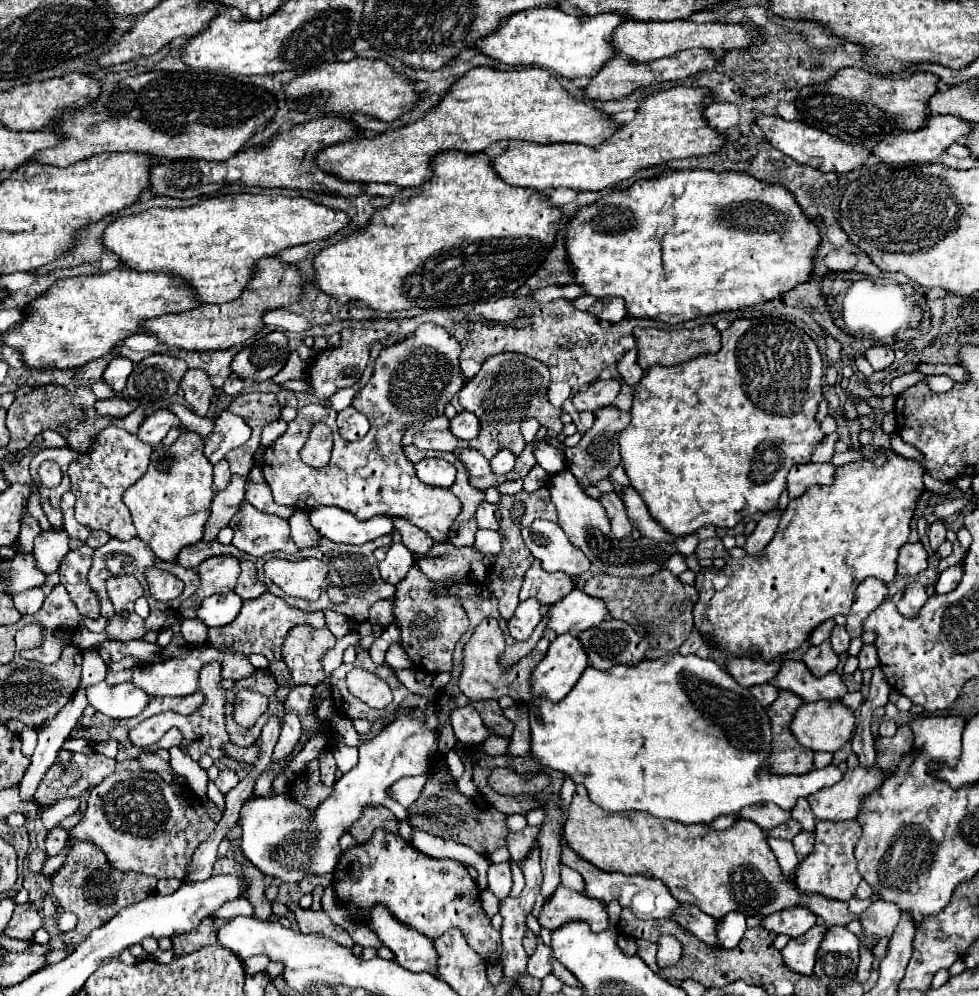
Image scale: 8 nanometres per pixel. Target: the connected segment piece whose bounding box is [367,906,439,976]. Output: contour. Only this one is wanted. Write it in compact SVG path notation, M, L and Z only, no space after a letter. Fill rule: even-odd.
M381 906L373 908L367 926L381 938L381 942L387 948L393 950L395 960L403 968L411 972L429 972L439 976L437 974L439 954L433 946L433 940L421 936L417 930L405 928L405 924L397 924L397 920L393 920L393 916L389 916L389 912L385 912L385 908Z

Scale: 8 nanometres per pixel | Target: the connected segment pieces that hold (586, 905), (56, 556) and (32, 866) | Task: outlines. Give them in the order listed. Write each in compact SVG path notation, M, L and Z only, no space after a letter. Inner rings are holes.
M561 886L553 894L553 900L549 900L549 904L543 904L539 924L547 930L553 930L575 920L587 922L593 932L603 932L613 928L609 924L607 904L603 900L595 900Z
M61 528L61 530L47 530L47 532L41 532L35 540L35 548L33 548L33 554L37 556L37 562L39 562L39 568L45 572L45 574L51 574L59 568L61 560L65 558L65 554L69 552L69 536L67 532Z
M39 848L33 850L33 852L29 854L29 870L35 872L35 874L41 874L45 860L47 860L47 854L45 854L43 850L39 850Z

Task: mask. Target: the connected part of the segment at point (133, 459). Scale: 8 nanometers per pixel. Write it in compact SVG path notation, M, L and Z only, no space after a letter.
M109 426L101 430L93 438L93 446L69 466L69 478L73 484L71 490L77 496L75 518L81 524L89 526L91 530L107 532L111 538L117 538L117 540L135 538L137 534L135 534L129 510L123 504L121 496L131 484L135 484L147 472L151 452L153 448L149 444L141 442L137 436L125 432L123 428Z

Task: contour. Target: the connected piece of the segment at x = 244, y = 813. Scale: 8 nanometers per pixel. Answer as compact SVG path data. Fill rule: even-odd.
M413 706L411 714L401 714L397 716L393 722L389 722L377 736L373 736L369 742L363 742L359 746L359 762L353 770L349 770L347 774L343 774L337 782L335 782L335 790L333 794L317 808L317 812L307 812L305 808L301 808L291 796L287 794L279 794L273 798L251 798L243 804L241 814L239 814L239 822L241 822L241 852L245 854L245 858L259 868L265 876L273 876L279 878L283 882L293 882L297 884L297 880L301 880L301 876L307 874L331 874L337 866L337 860L341 856L341 848L339 848L339 836L345 834L349 830L349 826L361 816L361 812L367 806L377 806L383 804L387 806L397 820L407 820L407 808L403 808L397 800L387 796L387 788L405 776L419 776L419 774L429 774L431 764L437 756L437 738L439 738L439 730L437 728L427 728L425 726L425 718L427 712L425 708L417 708Z

